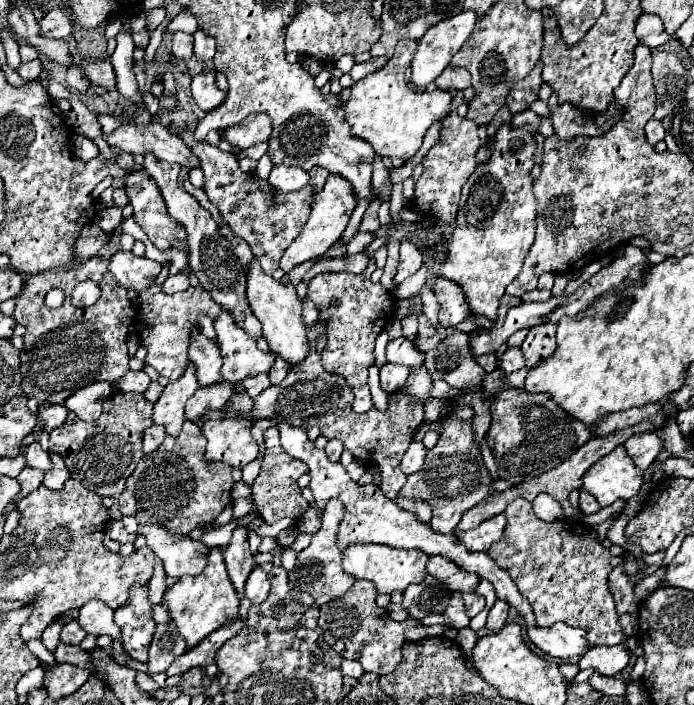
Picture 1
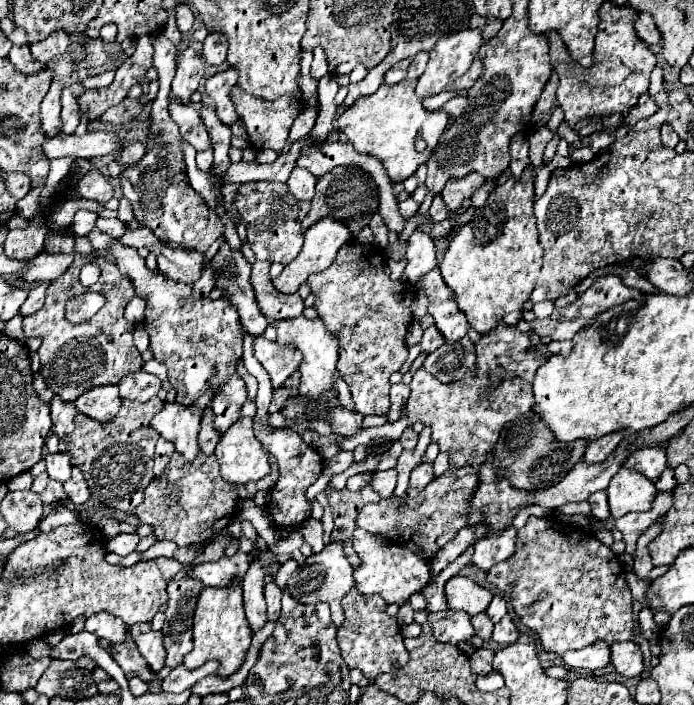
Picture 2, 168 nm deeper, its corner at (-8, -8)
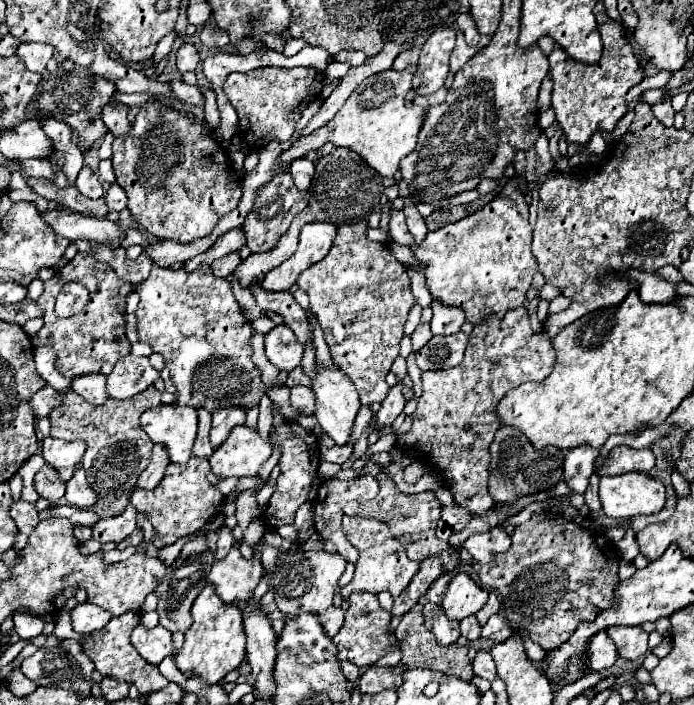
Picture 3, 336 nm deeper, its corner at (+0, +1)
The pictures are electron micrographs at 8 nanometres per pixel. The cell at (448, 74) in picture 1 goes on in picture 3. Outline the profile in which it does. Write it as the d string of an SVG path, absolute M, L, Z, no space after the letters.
M458 31L458 39L456 39L456 47L454 47L454 53L450 57L450 71L460 71L468 61L470 57L476 53L474 47L470 47L466 41L464 41L464 35L462 31Z

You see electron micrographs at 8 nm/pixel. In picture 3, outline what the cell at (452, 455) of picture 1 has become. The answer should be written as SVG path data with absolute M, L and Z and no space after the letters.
M382 479L380 481L380 491L378 495L372 499L372 501L366 501L366 503L358 503L358 501L350 501L346 507L344 507L344 513L346 515L360 515L360 517L372 517L372 519L378 519L382 523L386 523L390 527L390 533L404 545L406 553L410 559L414 561L420 561L428 555L434 555L438 553L442 557L442 565L444 565L444 571L450 571L458 565L460 559L452 557L454 553L450 551L448 543L442 541L442 539L434 539L434 523L438 523L440 519L440 513L442 513L442 505L440 501L436 499L434 491L424 491L424 493L418 493L418 495L406 495L402 493L392 479Z

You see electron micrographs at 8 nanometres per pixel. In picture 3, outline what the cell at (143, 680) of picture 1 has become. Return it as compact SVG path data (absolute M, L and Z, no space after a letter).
M92 603L76 605L70 611L70 615L72 615L72 625L76 633L94 633L96 629L102 629L112 617L108 611Z

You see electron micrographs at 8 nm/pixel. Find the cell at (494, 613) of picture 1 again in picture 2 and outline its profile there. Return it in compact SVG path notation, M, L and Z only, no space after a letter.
M504 616L504 618L494 626L492 640L498 642L498 644L502 644L502 646L510 646L510 644L514 644L514 642L518 640L518 636L520 636L520 634L518 634L512 618L510 618L510 616Z

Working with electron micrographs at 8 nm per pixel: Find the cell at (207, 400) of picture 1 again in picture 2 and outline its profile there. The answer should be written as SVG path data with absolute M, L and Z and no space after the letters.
M206 408L204 414L202 414L202 428L200 428L200 436L198 436L200 450L202 450L206 456L212 456L218 440L220 440L220 434L218 434L218 430L214 428L214 414L212 414L210 408Z

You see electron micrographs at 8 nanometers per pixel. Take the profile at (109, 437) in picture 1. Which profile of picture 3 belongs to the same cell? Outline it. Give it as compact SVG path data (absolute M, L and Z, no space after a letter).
M148 387L146 391L124 401L108 399L104 405L98 407L86 403L78 393L68 389L64 393L62 409L50 415L50 423L52 423L50 435L62 441L82 439L86 443L82 469L86 471L86 479L90 487L94 487L100 499L116 499L128 493L138 483L138 477L142 475L142 471L150 461L154 443L146 435L146 431L142 431L140 415L156 405L160 405L160 391L156 387Z

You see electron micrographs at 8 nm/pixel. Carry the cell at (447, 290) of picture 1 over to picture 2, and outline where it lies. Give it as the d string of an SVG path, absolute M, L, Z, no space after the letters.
M438 268L430 270L422 280L418 280L418 286L428 296L428 302L430 302L428 312L434 316L436 328L440 330L444 340L454 342L454 340L460 340L462 336L466 336L466 332L470 330L470 324L468 324L464 312L458 310L456 296L444 284L440 270Z

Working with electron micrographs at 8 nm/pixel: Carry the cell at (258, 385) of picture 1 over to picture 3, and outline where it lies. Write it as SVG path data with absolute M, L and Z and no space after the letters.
M300 385L290 387L290 407L298 415L312 415L314 413L314 393L310 393L308 387L300 387Z

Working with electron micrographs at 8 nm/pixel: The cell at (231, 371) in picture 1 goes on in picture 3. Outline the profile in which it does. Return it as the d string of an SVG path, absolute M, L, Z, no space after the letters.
M284 323L276 325L270 333L266 333L266 357L280 371L292 371L300 365L304 345L298 343L296 335L286 329Z

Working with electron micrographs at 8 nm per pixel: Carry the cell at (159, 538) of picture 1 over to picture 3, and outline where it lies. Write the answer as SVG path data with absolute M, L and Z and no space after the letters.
M234 545L224 559L214 561L208 573L208 583L216 587L222 601L242 603L252 595L262 575L262 563L258 559L244 559L240 549Z

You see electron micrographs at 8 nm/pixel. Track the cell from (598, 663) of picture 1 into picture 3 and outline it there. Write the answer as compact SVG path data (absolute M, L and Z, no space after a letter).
M608 627L606 633L624 659L636 659L648 653L648 633L640 627Z

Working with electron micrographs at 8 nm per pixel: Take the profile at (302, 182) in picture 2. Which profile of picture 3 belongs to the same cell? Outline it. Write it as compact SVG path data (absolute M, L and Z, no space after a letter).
M306 157L294 159L294 161L290 163L290 175L292 175L296 187L298 187L300 191L306 191L308 185L310 185L310 181L312 181L312 175L314 175L314 163L308 161Z

